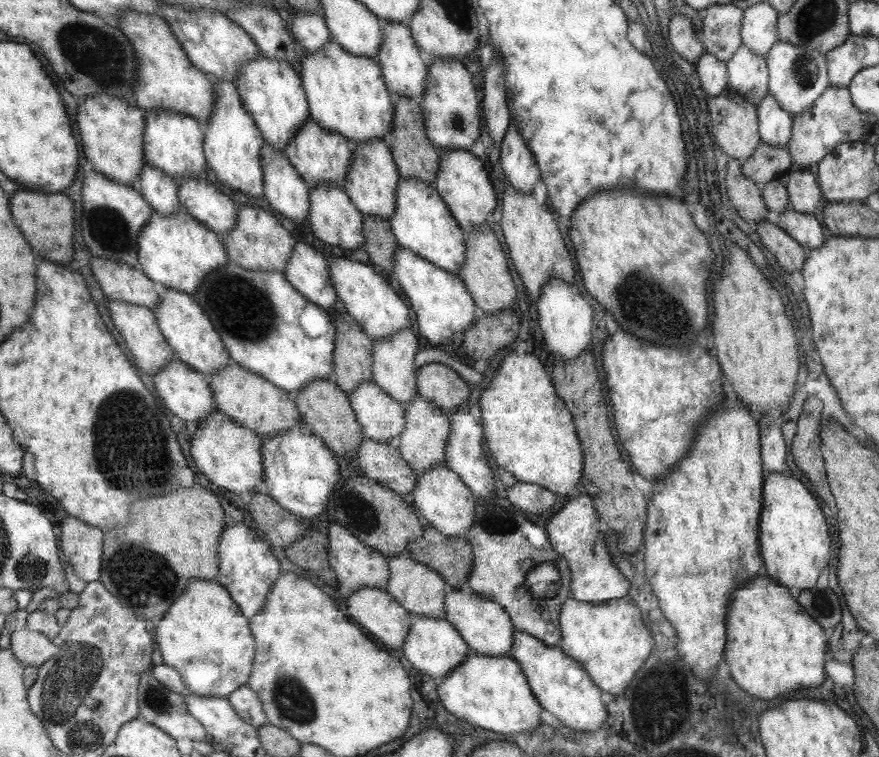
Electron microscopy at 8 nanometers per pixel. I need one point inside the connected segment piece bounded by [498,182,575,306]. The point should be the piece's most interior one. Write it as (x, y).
(535, 246)

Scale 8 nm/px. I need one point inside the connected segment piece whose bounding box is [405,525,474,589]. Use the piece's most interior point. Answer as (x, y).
(452, 558)

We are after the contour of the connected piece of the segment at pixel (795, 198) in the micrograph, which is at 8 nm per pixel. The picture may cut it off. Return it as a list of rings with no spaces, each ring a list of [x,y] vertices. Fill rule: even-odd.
[[[812,170],[788,173],[785,185],[791,210],[813,214],[815,208],[822,206],[821,190]]]

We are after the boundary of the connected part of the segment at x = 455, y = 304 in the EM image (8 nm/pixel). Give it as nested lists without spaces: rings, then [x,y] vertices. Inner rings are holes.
[[[398,246],[398,250],[395,251],[393,270],[389,275],[400,287],[403,296],[408,298],[407,304],[414,309],[419,334],[426,339],[428,345],[445,346],[451,342],[455,334],[459,332],[463,334],[463,331],[473,323],[475,308],[471,302],[472,296],[457,274],[447,272],[446,269],[423,260],[418,253]]]

